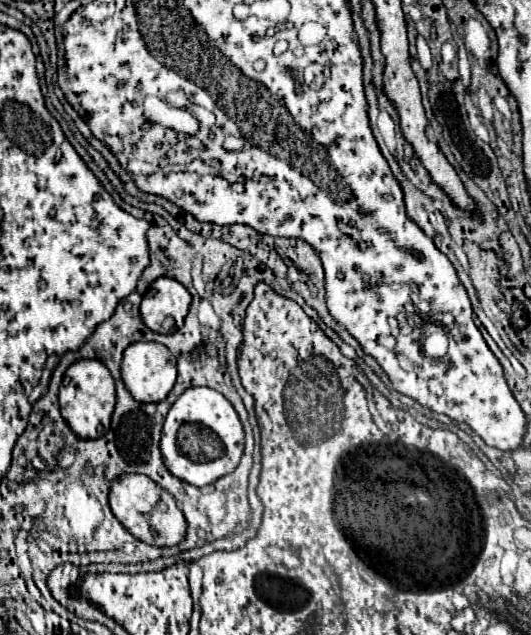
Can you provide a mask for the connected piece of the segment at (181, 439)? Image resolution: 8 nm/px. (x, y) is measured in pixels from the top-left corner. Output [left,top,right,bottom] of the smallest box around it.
[161,387,243,487]

